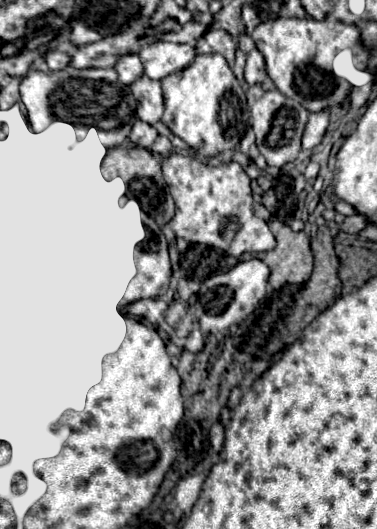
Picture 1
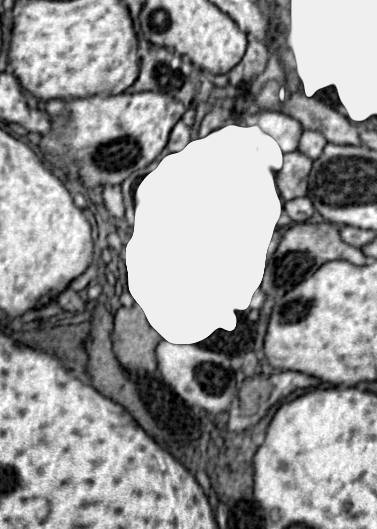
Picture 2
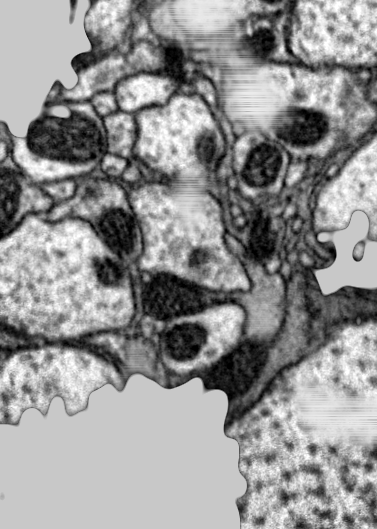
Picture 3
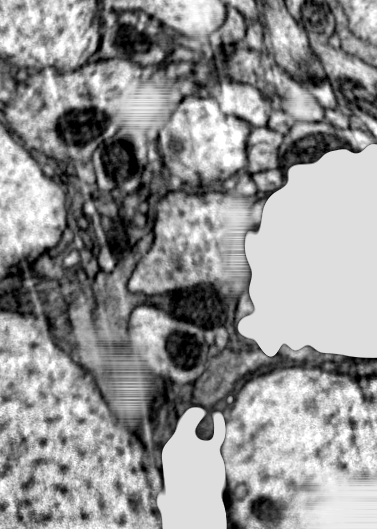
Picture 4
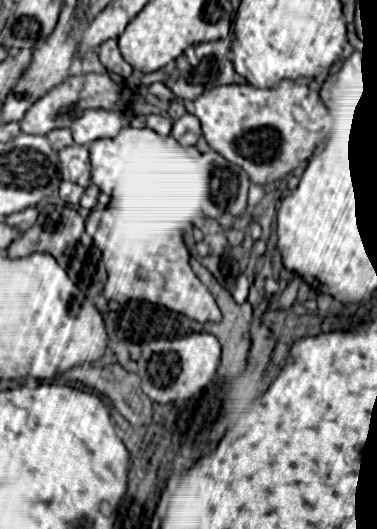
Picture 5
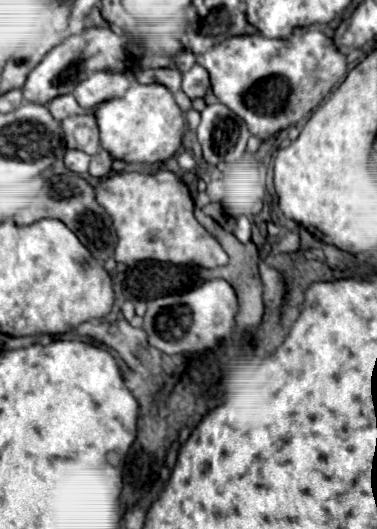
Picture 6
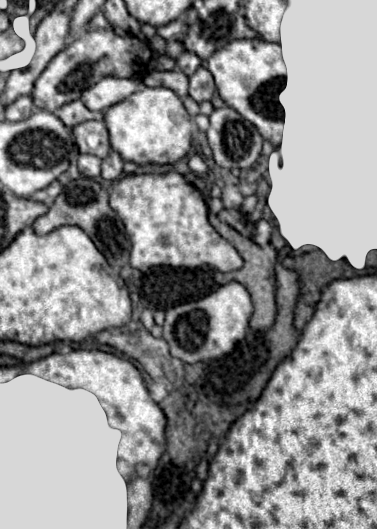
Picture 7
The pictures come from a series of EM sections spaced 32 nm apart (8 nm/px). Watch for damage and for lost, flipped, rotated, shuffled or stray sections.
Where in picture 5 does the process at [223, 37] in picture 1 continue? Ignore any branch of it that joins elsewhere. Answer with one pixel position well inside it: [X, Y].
[156, 123]

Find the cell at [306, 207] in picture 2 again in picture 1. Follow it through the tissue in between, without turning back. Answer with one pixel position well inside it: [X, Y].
[143, 135]

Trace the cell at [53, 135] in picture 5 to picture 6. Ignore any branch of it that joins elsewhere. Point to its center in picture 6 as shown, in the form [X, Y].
[62, 107]

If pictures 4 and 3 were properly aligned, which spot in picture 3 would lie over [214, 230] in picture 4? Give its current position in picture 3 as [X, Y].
[158, 219]

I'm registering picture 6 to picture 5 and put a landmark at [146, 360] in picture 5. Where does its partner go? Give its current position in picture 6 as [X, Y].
[153, 315]

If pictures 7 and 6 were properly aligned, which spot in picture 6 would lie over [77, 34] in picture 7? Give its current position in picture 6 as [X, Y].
[74, 28]

